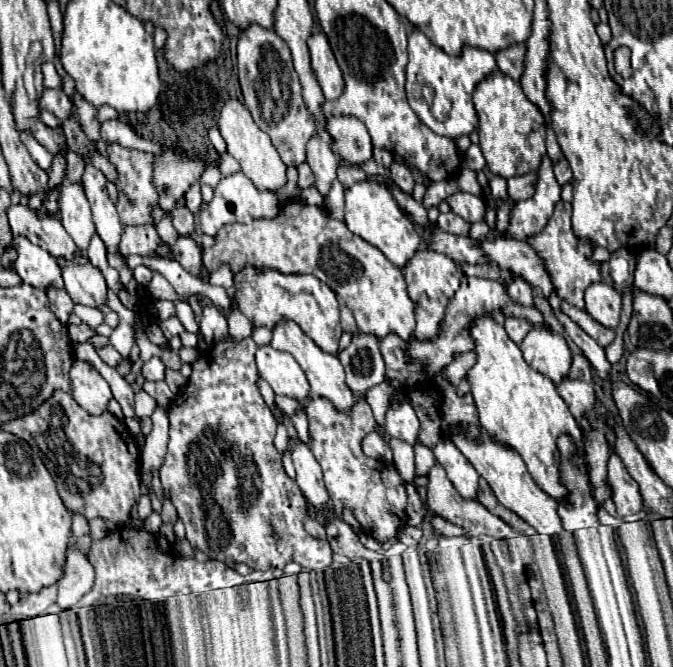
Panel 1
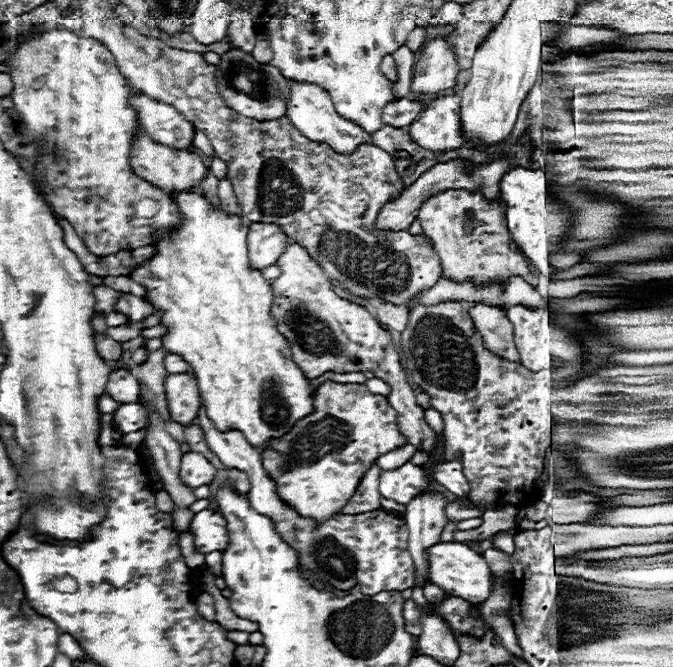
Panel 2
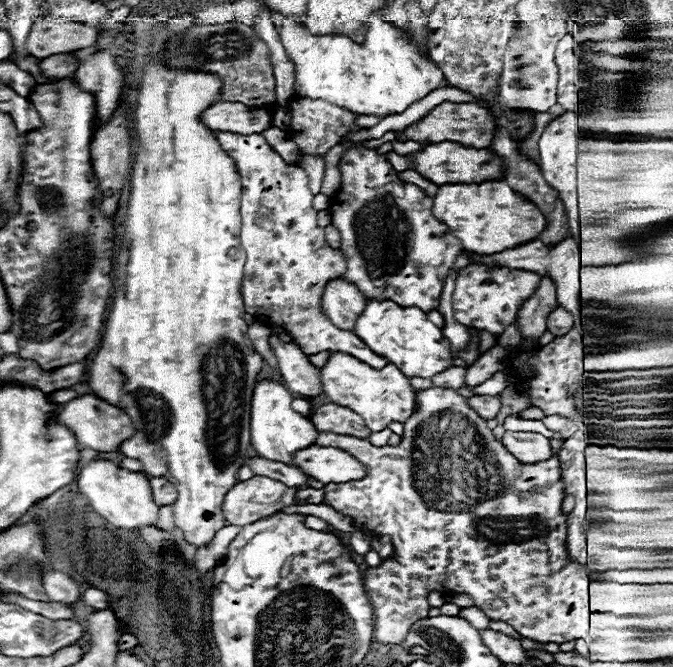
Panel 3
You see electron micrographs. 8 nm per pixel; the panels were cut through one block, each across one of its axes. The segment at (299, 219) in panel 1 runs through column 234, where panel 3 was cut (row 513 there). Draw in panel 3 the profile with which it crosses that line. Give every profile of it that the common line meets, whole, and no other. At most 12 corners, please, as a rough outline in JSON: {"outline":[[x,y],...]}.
{"outline":[[254,476],[224,498],[224,518],[244,526],[286,506],[298,488]]}

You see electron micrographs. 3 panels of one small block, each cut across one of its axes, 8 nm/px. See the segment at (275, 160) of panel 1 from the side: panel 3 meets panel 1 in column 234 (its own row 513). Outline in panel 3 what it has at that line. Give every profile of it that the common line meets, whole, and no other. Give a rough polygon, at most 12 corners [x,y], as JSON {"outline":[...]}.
{"outline":[[94,458],[76,486],[116,528],[158,524],[148,476]]}

